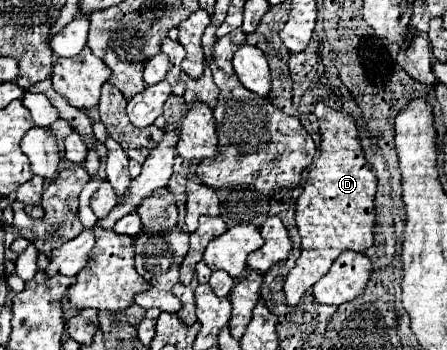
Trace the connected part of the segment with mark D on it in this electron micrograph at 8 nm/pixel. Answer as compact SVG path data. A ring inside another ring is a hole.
M316 103L314 113L320 123L322 143L314 169L308 173L304 193L296 203L296 225L302 237L302 253L284 283L288 305L298 305L302 295L328 273L330 265L342 251L350 249L362 253L374 243L374 195L378 179L364 157L358 127L350 115L334 111L324 103Z

